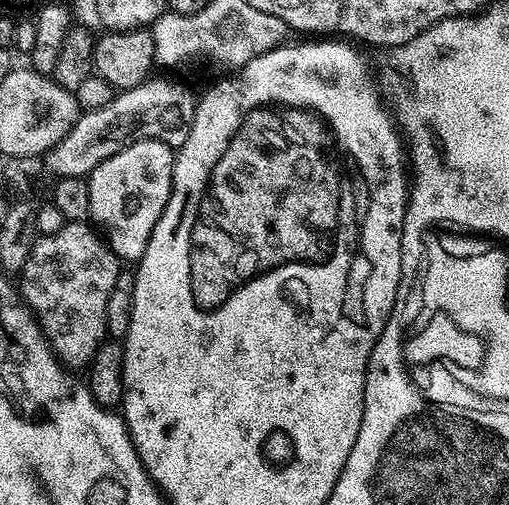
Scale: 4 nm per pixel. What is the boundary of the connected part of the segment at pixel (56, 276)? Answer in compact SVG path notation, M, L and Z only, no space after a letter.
M70 221L53 237L38 236L28 259L25 260L25 268L19 274L19 293L25 304L36 313L37 320L41 322L41 330L45 332L45 338L55 347L57 356L66 366L88 366L97 348L106 340L107 299L111 295L111 287L115 287L115 279L122 272L118 257L92 224Z

